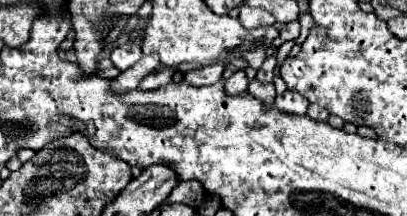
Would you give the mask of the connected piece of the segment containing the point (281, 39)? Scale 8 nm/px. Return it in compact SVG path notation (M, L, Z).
M291 21L287 25L281 25L279 27L279 37L275 39L275 47L283 45L285 41L291 41L291 39L297 39L299 37L299 21Z

